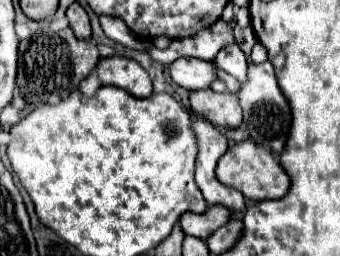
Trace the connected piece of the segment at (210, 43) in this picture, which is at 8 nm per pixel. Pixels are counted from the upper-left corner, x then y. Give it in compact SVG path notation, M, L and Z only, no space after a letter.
M219 19L215 25L203 29L201 35L171 41L171 45L165 51L153 47L149 55L163 65L169 65L179 57L201 57L201 59L213 61L217 51L221 51L221 47L227 47L229 43L237 43L233 37L233 27L235 27L235 21L227 23Z

